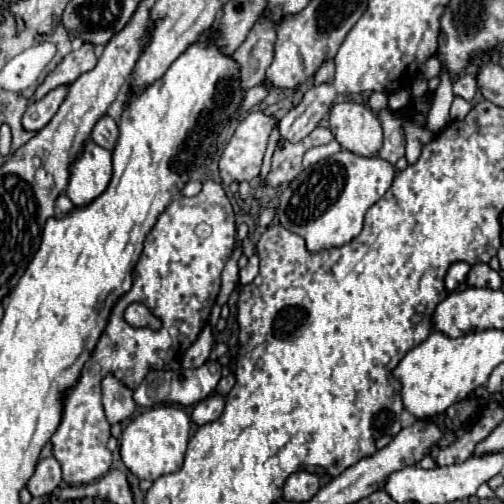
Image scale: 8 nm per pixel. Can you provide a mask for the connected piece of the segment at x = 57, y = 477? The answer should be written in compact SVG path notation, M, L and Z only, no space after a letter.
M48 457L48 459L38 461L36 471L30 477L26 487L32 493L32 497L42 497L42 495L52 493L60 485L60 481L62 481L60 463L54 457Z

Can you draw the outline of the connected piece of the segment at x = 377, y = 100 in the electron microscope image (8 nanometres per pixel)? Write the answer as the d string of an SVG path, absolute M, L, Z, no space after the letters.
M372 93L370 99L368 99L368 107L370 107L374 113L378 113L380 109L388 107L388 95L386 95L386 93Z

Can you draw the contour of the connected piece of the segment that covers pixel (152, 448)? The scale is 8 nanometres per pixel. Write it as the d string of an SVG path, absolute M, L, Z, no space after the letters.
M160 405L144 411L122 433L120 439L120 455L124 465L138 477L138 479L158 479L160 475L174 473L182 467L184 453L190 439L190 417L174 405Z

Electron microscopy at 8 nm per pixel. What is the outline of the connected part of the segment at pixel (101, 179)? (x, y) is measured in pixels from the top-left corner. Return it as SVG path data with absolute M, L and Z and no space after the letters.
M86 141L84 153L70 167L70 183L66 189L68 199L76 207L90 205L110 185L112 177L112 153Z

